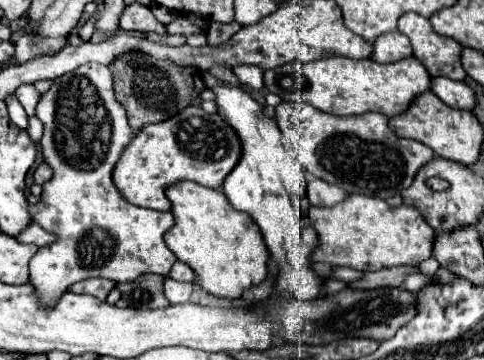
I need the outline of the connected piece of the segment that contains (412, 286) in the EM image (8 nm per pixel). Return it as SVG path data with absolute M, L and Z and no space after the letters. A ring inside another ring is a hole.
M413 273L411 277L407 277L405 279L405 283L403 283L403 287L407 289L407 291L419 291L421 287L425 287L425 285L429 285L431 283L431 279L429 277L425 277L423 273Z

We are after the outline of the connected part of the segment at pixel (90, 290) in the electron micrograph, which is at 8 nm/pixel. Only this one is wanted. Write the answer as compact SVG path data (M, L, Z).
M93 277L93 279L85 279L85 281L79 281L75 285L69 287L69 291L73 293L87 293L87 295L93 295L97 299L103 299L109 295L109 291L113 289L113 281L109 279L99 279L99 277Z

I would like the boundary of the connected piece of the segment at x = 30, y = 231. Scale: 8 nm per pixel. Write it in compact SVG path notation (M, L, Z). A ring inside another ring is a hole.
M31 223L27 229L23 229L17 237L17 241L21 243L33 243L33 245L49 245L55 241L55 237L51 233L47 233L45 229L41 229L37 223Z

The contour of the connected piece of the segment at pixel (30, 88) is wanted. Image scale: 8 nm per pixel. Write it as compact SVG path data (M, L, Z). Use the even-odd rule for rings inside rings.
M31 83L29 85L23 85L23 87L19 87L15 91L15 95L21 101L21 105L25 107L27 115L33 115L35 113L35 107L37 107L37 103L41 99L41 93L35 89L35 85L31 85Z

